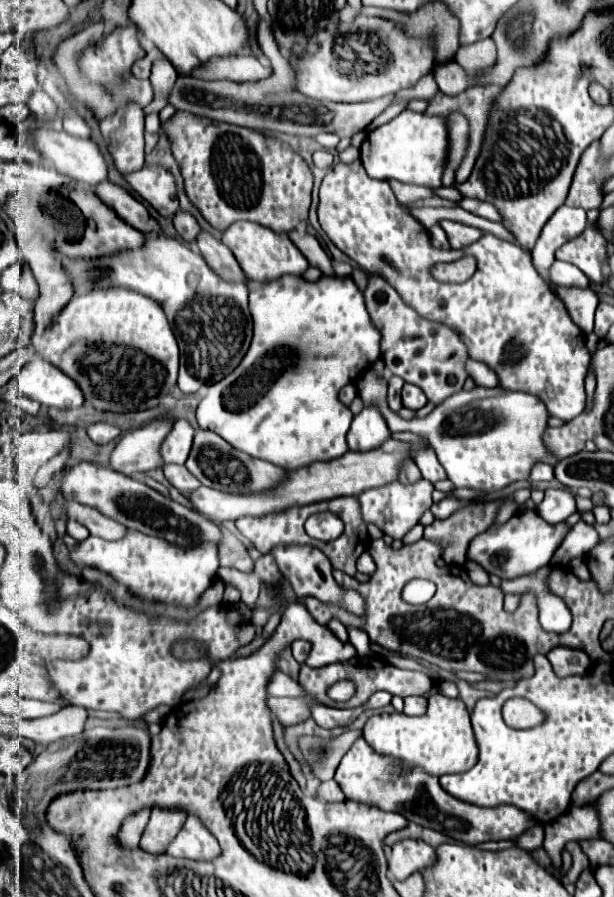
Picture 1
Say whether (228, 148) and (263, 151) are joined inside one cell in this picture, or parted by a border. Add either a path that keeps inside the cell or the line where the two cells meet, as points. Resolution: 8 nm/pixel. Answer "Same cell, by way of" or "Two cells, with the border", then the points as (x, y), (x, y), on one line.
Same cell, by way of (255, 143)

